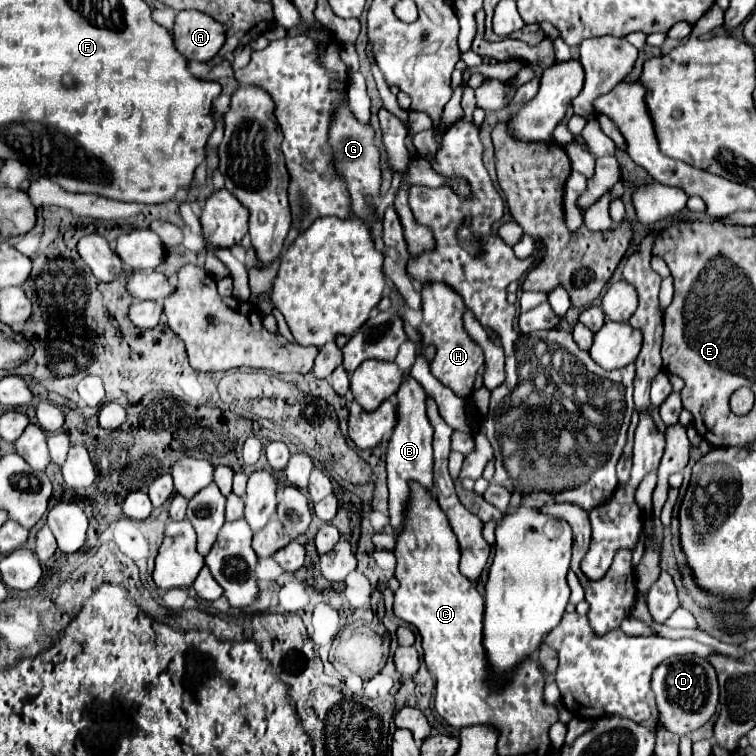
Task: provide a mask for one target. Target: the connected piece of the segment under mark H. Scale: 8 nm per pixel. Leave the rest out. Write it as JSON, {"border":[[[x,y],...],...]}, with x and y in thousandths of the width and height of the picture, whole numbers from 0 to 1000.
{"border":[[[567,376],[567,381],[557,384],[557,392],[560,392],[560,426],[554,431],[554,439],[560,442],[560,458],[567,455],[578,458],[578,468],[570,476],[570,495],[583,508],[597,513],[604,524],[620,526],[626,524],[628,516],[631,489],[639,484],[639,463],[612,434],[615,402],[610,392],[602,392],[597,381],[589,381],[589,376]]]}

